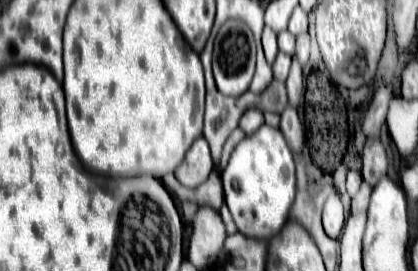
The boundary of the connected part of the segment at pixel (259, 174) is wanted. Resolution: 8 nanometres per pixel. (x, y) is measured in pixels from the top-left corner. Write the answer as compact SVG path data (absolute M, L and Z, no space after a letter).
M263 124L255 134L245 136L235 146L221 180L225 202L241 234L273 238L283 228L295 200L295 162L279 128Z

